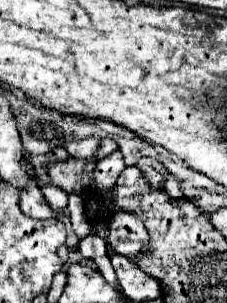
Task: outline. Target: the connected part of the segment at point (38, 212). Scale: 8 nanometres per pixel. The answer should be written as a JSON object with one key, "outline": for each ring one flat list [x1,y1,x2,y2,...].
{"outline":[[29,184,27,190,21,192,21,202,19,202,21,210,31,216,31,218,39,218,39,220,49,220,55,216,55,210,47,204,41,188,37,184]]}

